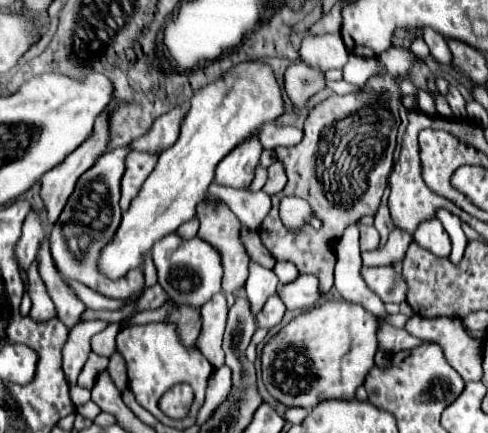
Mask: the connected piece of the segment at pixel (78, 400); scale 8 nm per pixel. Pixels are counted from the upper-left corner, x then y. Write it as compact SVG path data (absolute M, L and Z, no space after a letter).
M73 386L73 388L71 388L71 400L73 400L75 406L85 404L85 402L91 400L91 392L85 390L85 388L81 388L81 386Z

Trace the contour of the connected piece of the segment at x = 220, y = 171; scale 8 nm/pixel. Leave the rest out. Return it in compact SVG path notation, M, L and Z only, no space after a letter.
M257 136L249 138L219 162L215 170L215 184L237 190L249 188L255 176L255 166L259 164L259 156L261 156L259 138Z

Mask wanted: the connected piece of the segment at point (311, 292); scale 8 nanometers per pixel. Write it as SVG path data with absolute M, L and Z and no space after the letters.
M301 274L291 284L285 284L279 288L279 298L283 300L287 310L311 308L321 298L317 288L317 278L309 274Z

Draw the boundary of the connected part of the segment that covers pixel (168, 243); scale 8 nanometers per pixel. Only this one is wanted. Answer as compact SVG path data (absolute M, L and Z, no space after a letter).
M169 234L167 238L155 242L151 254L159 270L159 284L175 304L201 308L205 302L211 300L213 294L221 290L221 276L223 276L221 256L211 244L199 240L197 236L191 240L179 240L179 236Z

